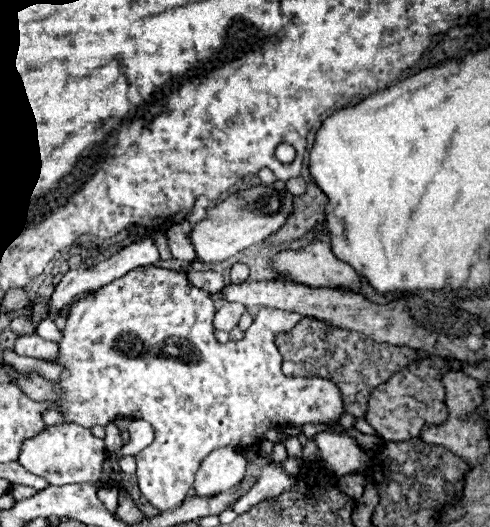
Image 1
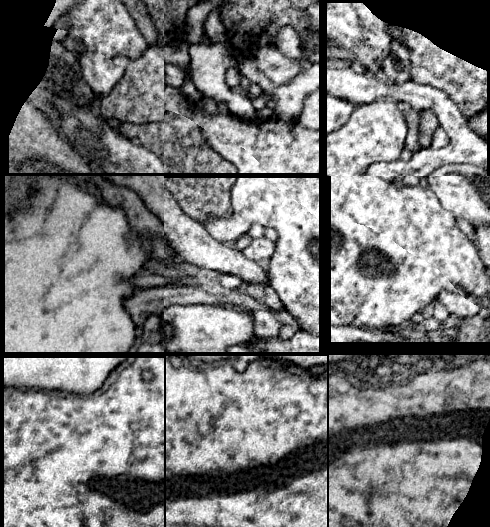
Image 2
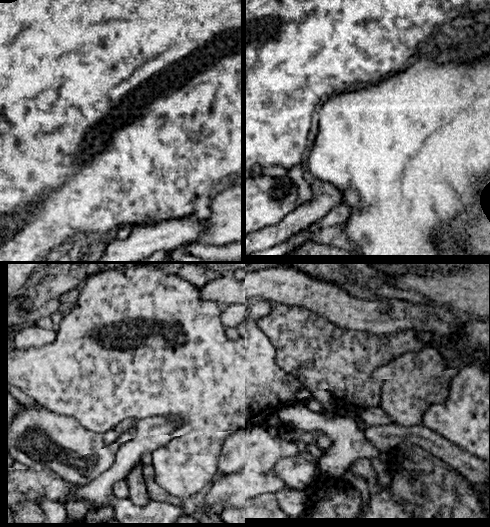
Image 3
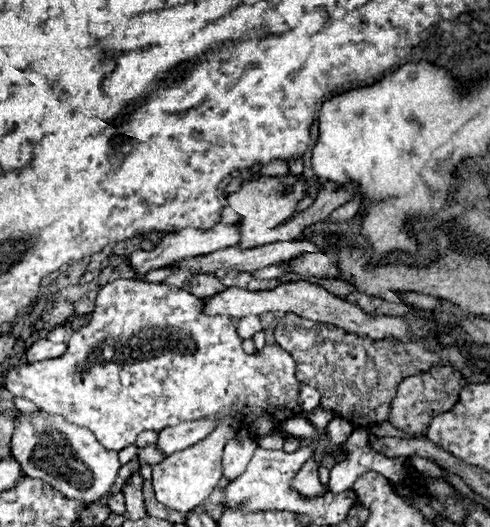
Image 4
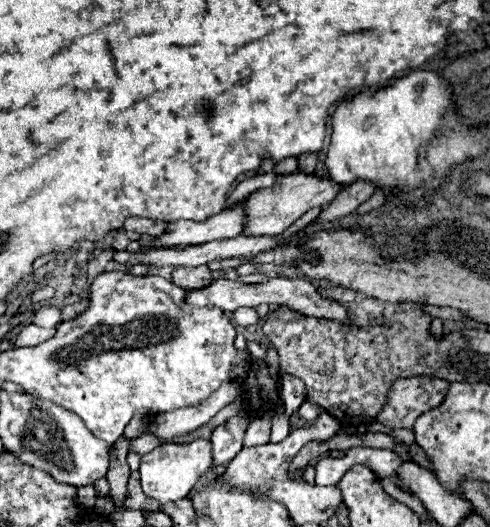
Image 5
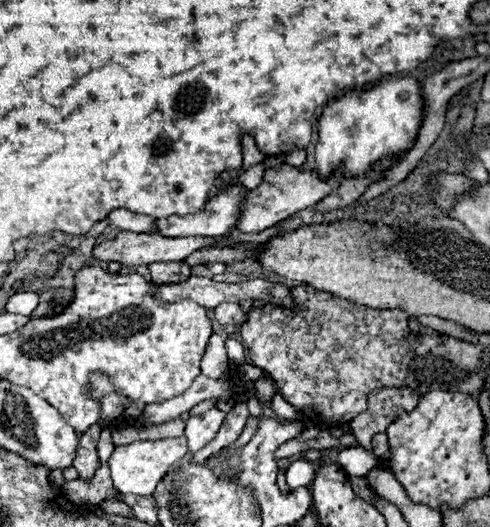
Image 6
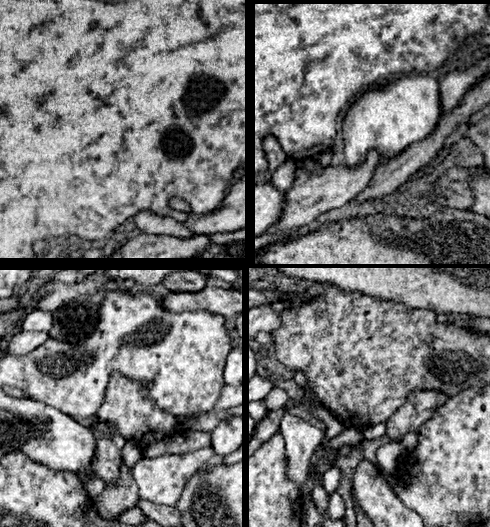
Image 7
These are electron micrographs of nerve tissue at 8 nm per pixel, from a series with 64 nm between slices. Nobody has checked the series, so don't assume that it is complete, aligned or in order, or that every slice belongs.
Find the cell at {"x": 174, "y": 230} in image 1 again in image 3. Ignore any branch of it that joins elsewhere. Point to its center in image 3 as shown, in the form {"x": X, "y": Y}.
{"x": 181, "y": 256}

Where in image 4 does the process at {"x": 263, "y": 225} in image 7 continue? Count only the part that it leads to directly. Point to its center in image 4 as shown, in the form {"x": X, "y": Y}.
{"x": 191, "y": 243}

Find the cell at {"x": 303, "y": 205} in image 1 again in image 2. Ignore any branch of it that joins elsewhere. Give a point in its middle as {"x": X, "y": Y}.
{"x": 143, "y": 300}

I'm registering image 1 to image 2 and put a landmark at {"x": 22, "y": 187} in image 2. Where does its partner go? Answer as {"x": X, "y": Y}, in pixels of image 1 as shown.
{"x": 481, "y": 258}

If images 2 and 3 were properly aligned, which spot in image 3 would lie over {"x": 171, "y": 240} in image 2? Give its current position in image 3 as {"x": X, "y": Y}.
{"x": 304, "y": 278}

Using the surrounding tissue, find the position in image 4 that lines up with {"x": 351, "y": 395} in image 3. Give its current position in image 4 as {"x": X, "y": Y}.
{"x": 357, "y": 410}

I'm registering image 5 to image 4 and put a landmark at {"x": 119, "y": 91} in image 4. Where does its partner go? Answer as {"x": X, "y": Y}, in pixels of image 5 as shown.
{"x": 130, "y": 91}

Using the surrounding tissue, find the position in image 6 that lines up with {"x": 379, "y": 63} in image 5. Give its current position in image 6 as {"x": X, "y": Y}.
{"x": 367, "y": 67}

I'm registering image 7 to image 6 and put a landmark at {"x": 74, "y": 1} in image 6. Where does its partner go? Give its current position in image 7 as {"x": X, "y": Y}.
{"x": 83, "y": 4}

